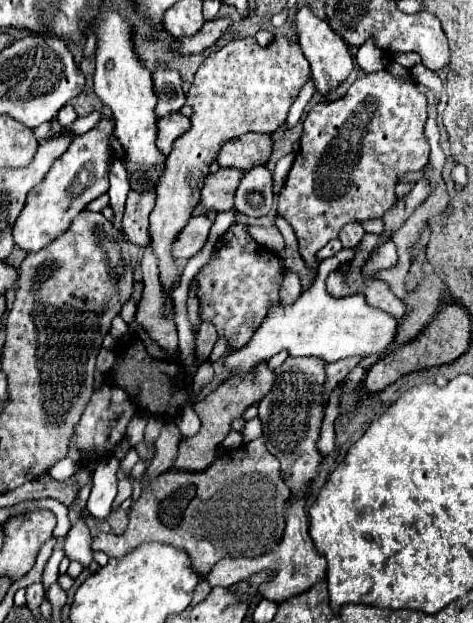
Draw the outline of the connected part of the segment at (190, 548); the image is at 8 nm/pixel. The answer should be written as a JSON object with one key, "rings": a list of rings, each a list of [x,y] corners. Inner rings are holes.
{"rings":[[[260,436],[246,444],[246,448],[224,452],[216,462],[202,472],[180,472],[170,470],[160,474],[140,494],[130,514],[130,524],[124,536],[96,536],[94,550],[106,552],[110,558],[122,558],[140,544],[160,542],[184,550],[196,574],[208,576],[212,566],[220,558],[256,558],[264,552],[274,550],[284,536],[284,512],[290,500],[290,488],[286,486],[278,458],[266,450],[266,440]],[[174,490],[188,490],[188,508],[176,528],[160,526],[158,504]]]}

